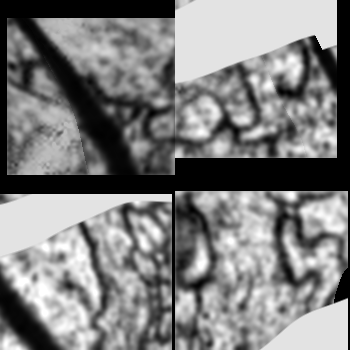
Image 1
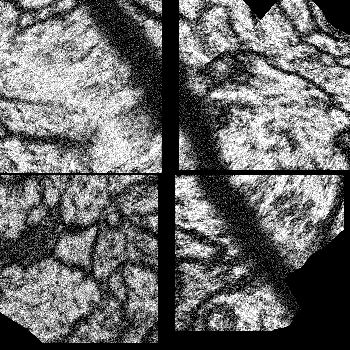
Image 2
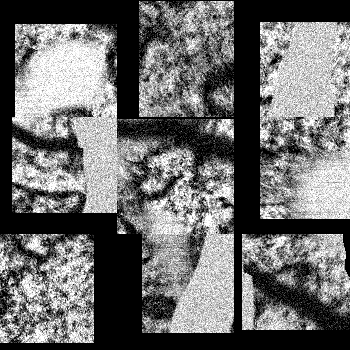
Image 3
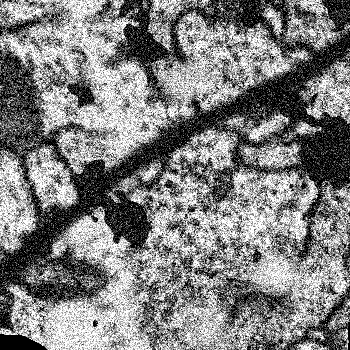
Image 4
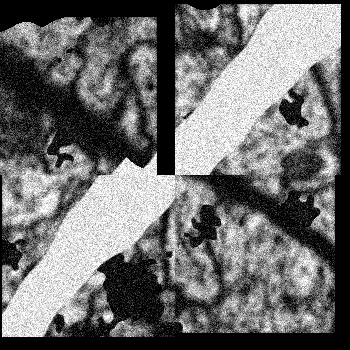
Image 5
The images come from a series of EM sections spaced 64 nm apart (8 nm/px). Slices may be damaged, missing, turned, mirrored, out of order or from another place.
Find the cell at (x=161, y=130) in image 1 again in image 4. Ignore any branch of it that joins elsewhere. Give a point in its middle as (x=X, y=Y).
(x=272, y=154)

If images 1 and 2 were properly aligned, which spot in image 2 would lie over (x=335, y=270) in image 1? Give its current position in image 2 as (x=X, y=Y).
(x=231, y=1)

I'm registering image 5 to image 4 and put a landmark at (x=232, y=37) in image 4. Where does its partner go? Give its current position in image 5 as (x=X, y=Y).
(x=199, y=63)

